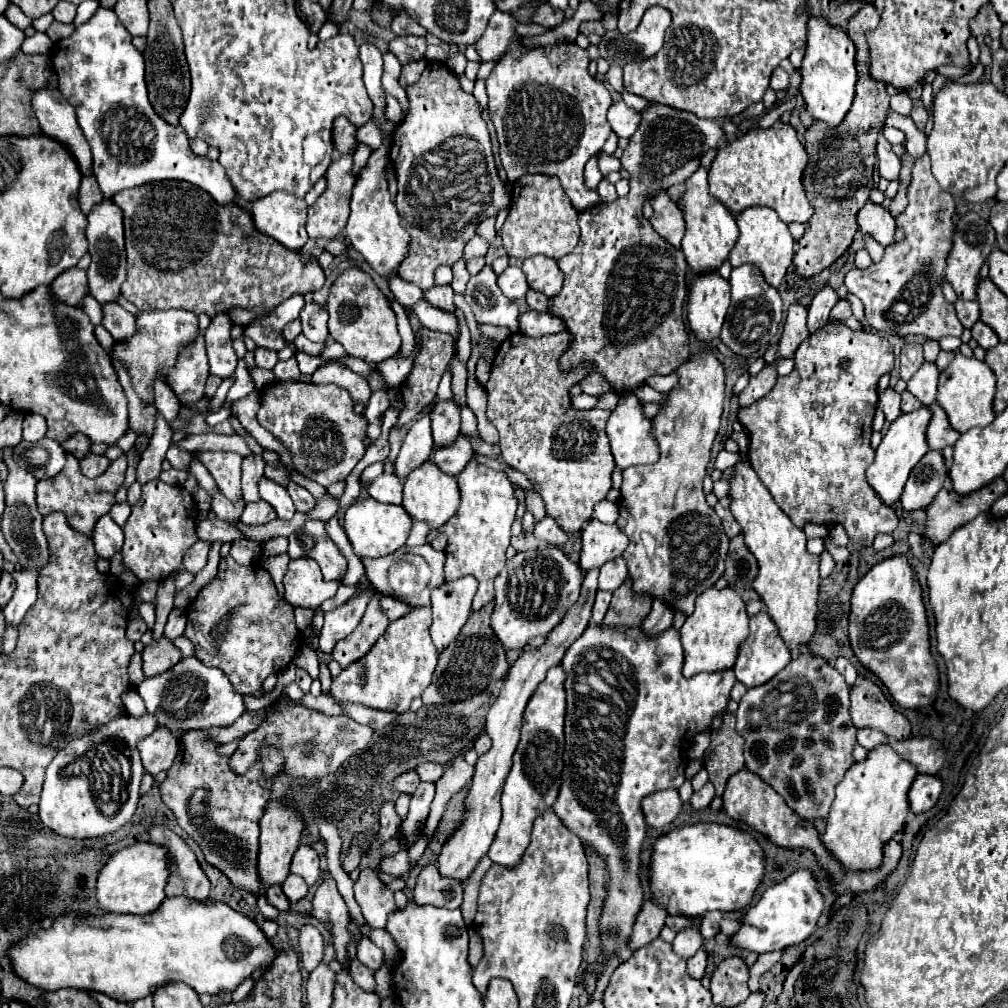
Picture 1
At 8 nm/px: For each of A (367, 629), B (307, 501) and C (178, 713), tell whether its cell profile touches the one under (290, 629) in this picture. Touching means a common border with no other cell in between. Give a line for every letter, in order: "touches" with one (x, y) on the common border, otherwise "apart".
A: apart
B: apart
C: touches (222, 671)

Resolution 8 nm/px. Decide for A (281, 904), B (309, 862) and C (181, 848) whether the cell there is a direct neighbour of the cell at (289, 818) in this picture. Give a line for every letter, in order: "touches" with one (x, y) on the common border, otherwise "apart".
A: touches (267, 897)
B: touches (292, 857)
C: apart

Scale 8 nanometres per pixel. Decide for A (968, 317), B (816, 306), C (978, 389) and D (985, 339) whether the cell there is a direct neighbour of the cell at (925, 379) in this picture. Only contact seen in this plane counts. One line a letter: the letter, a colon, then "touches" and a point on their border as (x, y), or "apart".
A: apart
B: apart
C: touches (937, 386)
D: apart

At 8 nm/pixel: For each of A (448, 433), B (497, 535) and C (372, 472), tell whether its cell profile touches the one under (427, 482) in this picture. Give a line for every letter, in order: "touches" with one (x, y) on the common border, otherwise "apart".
A: apart
B: touches (458, 506)
C: apart

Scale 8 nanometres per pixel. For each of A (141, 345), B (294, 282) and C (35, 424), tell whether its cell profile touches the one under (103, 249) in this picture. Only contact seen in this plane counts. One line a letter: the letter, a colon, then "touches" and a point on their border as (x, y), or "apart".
A: apart
B: touches (124, 243)
C: apart

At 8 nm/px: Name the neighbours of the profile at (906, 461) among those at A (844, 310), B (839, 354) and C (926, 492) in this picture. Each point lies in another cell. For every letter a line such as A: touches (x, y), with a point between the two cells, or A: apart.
A: apart
B: touches (872, 487)
C: touches (911, 471)

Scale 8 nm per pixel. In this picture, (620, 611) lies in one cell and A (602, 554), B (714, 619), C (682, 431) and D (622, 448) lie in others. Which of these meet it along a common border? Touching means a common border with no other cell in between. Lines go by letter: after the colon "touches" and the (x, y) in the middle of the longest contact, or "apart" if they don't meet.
A: apart
B: apart
C: touches (639, 591)
D: apart

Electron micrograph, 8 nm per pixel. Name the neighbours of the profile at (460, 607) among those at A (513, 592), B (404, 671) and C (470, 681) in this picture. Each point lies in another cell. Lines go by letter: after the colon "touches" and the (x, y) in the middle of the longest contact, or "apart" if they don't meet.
A: apart
B: touches (429, 631)
C: touches (457, 635)

